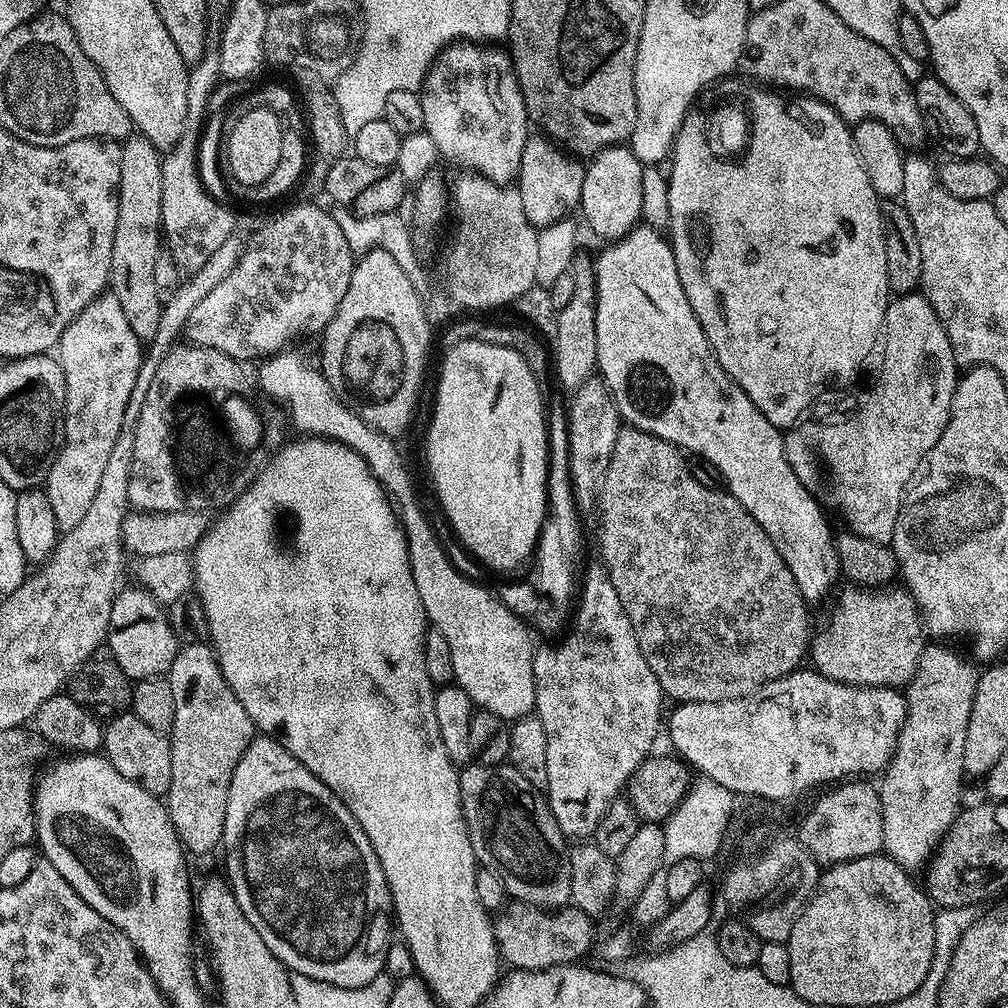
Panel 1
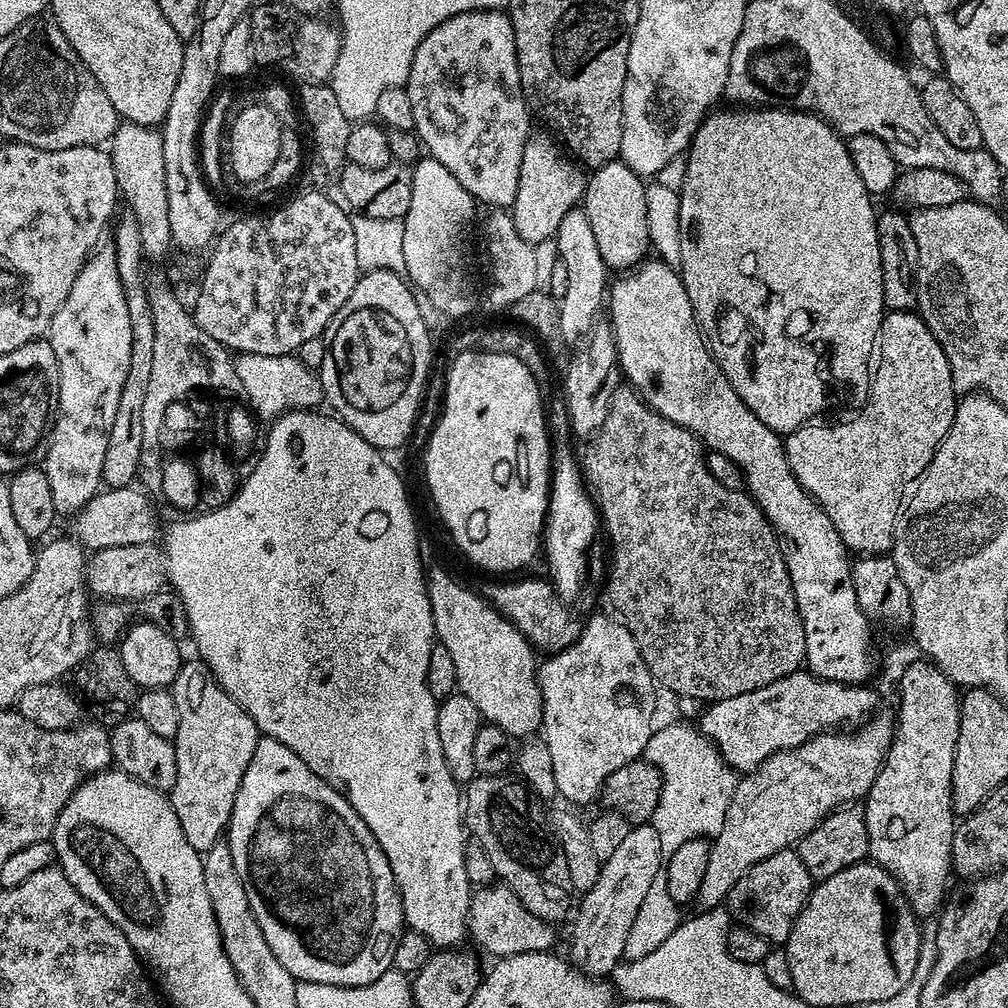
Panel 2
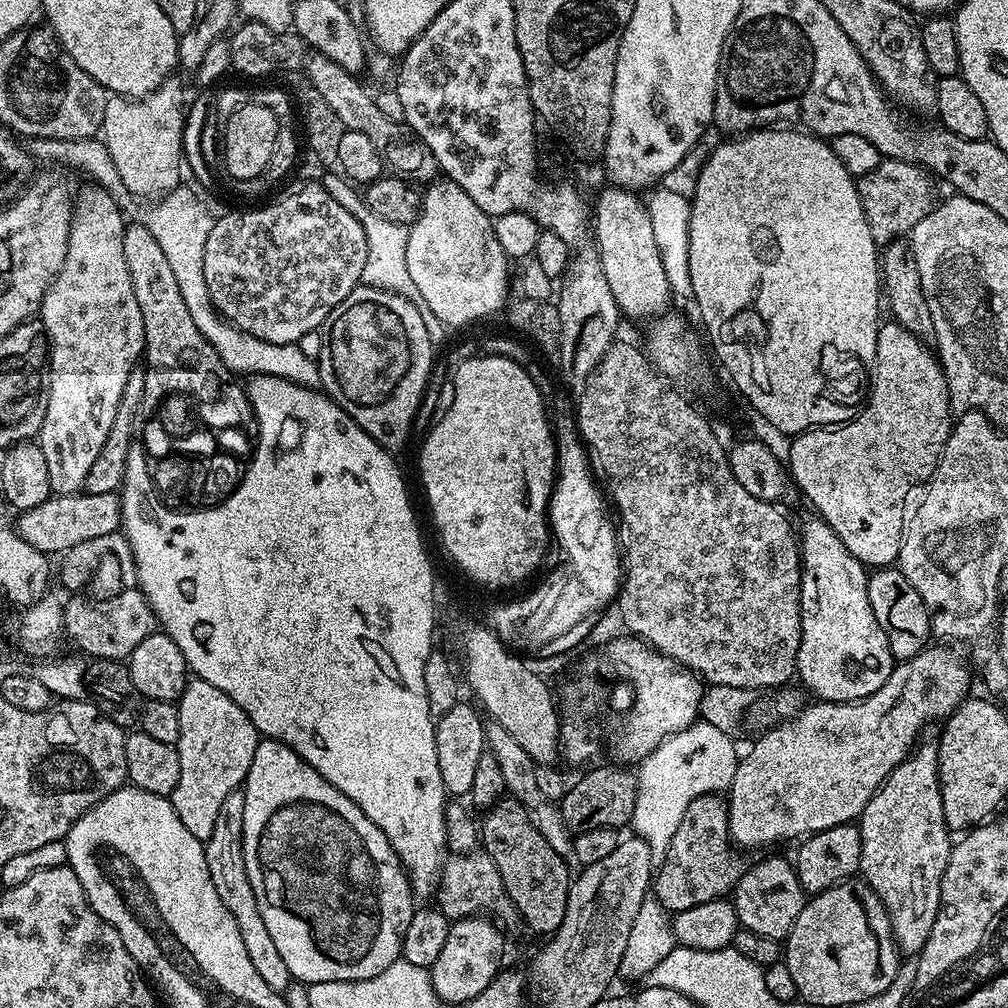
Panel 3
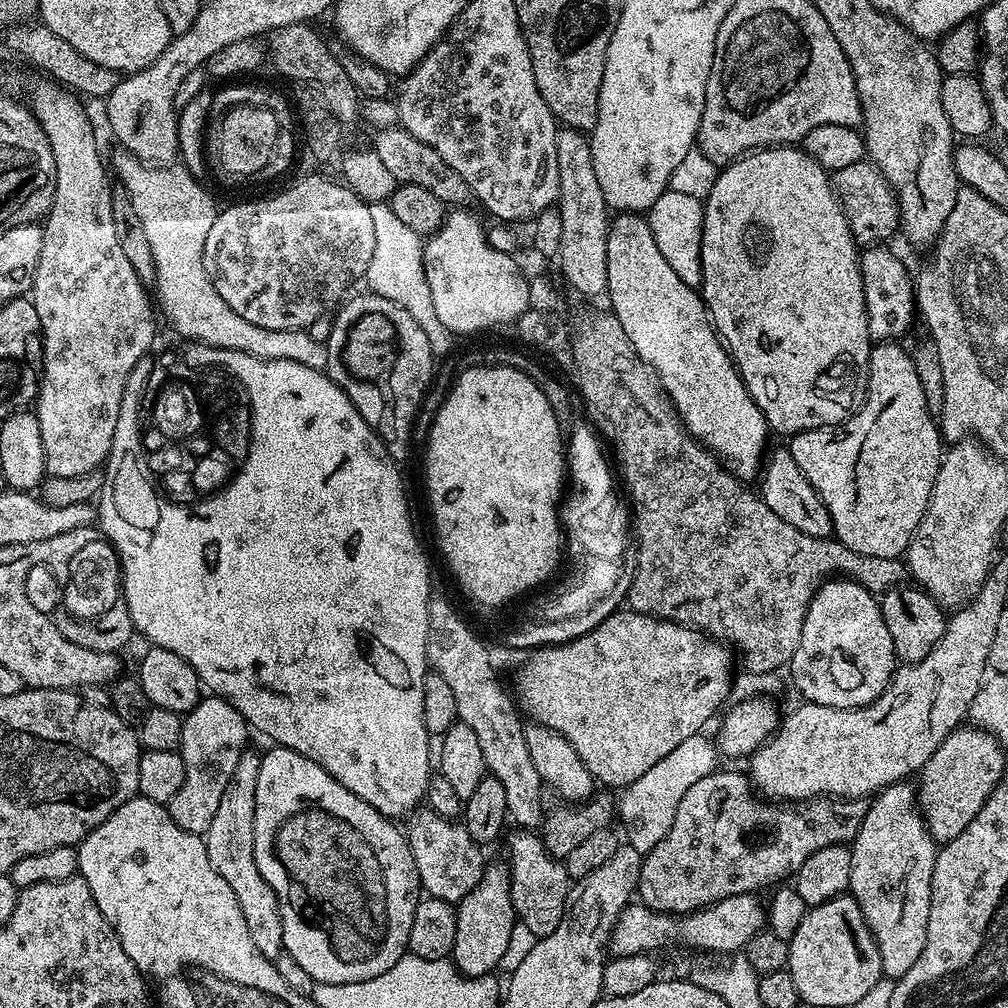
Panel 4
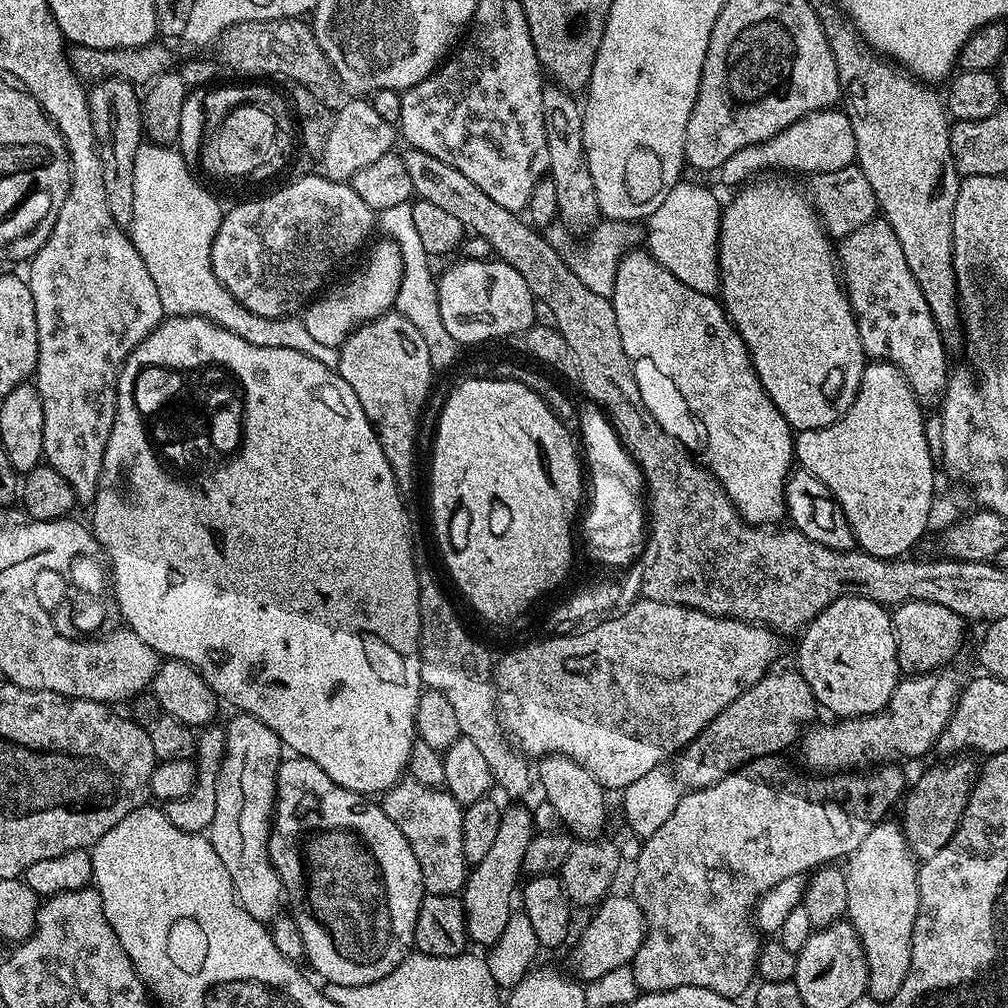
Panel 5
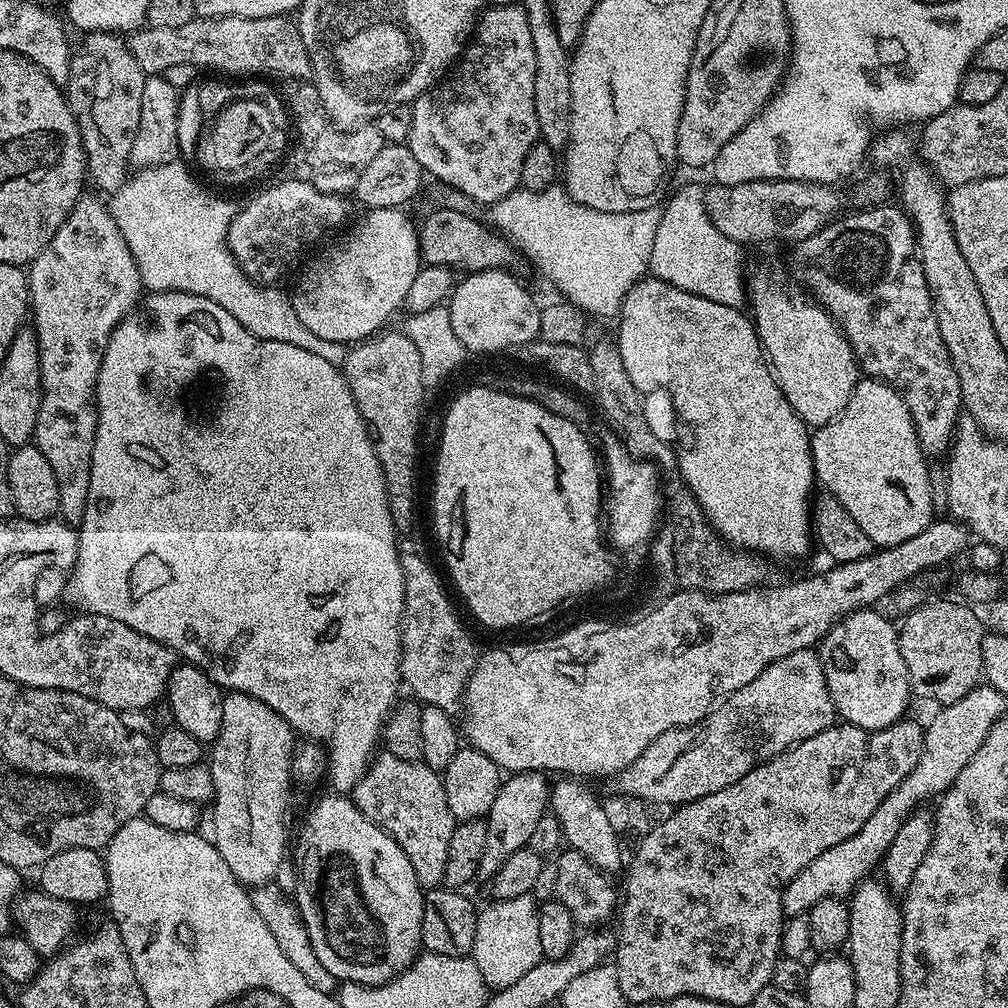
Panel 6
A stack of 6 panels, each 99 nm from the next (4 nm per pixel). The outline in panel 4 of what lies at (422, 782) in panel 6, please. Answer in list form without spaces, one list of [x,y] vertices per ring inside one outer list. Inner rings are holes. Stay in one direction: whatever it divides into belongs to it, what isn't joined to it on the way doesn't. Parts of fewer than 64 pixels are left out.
[[[420,810],[411,817],[412,825],[406,828],[408,845],[414,854],[421,889],[431,899],[445,900],[453,906],[459,904],[482,878],[486,867],[485,849],[470,838],[463,823],[447,820],[431,810]]]

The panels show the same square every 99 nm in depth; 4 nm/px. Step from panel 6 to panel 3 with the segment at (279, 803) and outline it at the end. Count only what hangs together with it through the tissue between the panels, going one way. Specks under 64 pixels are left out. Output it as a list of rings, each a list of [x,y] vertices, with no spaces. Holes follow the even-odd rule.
[[[237,790],[226,794],[226,802],[214,822],[214,834],[210,834],[204,846],[206,866],[210,866],[210,878],[214,878],[214,890],[218,890],[218,898],[222,898],[222,906],[234,914],[234,922],[238,922],[238,934],[242,934],[242,942],[246,946],[246,954],[250,954],[250,962],[254,962],[254,970],[262,974],[262,982],[270,986],[273,992],[283,993],[284,987],[290,984],[286,970],[286,962],[282,962],[282,954],[278,954],[266,930],[266,922],[262,922],[262,914],[258,910],[258,898],[254,898],[254,890],[250,886],[250,878],[246,874],[246,862],[242,850],[242,806],[244,793]]]

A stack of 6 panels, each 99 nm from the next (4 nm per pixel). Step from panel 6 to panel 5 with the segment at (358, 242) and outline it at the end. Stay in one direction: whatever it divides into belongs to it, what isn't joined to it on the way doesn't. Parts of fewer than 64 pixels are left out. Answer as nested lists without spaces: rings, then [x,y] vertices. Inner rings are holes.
[[[382,240],[370,252],[364,268],[352,275],[345,284],[321,291],[303,309],[302,319],[308,333],[322,346],[339,348],[346,337],[367,320],[383,316],[395,305],[398,286],[401,285],[403,261],[397,245],[391,240]]]

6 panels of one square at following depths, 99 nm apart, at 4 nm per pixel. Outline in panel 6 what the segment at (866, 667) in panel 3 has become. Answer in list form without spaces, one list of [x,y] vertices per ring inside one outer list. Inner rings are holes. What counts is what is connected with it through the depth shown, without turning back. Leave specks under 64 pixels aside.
[[[872,608],[851,612],[827,632],[818,645],[818,655],[824,671],[824,684],[830,690],[830,698],[841,721],[866,730],[882,730],[896,724],[905,715],[910,697],[910,685],[906,662],[902,662],[900,633],[895,623],[891,624],[882,613]]]

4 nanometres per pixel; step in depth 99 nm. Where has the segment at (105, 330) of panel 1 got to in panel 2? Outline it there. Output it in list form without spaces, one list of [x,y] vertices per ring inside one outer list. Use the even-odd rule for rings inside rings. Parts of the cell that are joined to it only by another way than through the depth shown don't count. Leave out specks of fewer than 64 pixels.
[[[100,246],[89,255],[82,266],[66,302],[54,314],[46,338],[54,350],[58,362],[58,406],[51,429],[46,437],[42,453],[42,467],[50,482],[50,494],[54,498],[54,510],[61,517],[75,517],[102,488],[102,462],[106,460],[106,442],[110,442],[110,430],[114,426],[114,413],[118,411],[118,397],[126,382],[126,370],[130,370],[130,313],[126,308],[126,294],[119,280],[116,251],[112,246]]]

